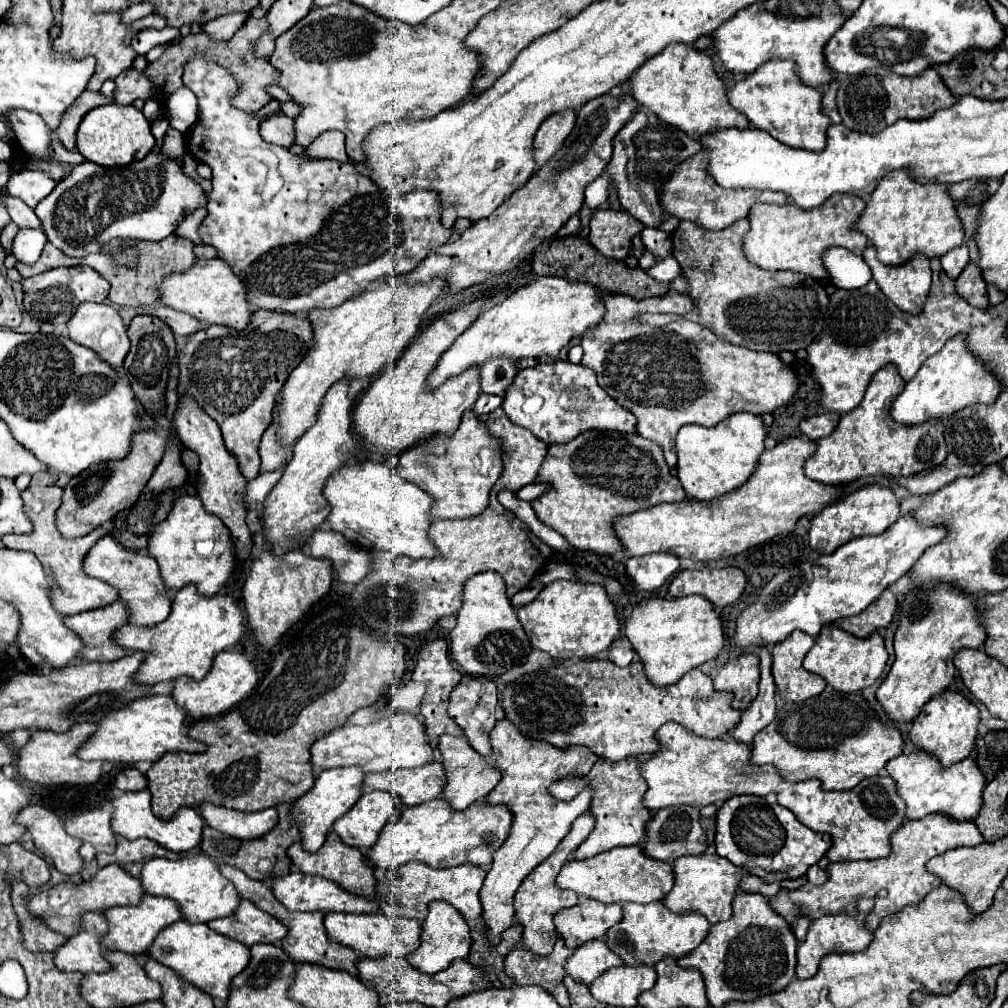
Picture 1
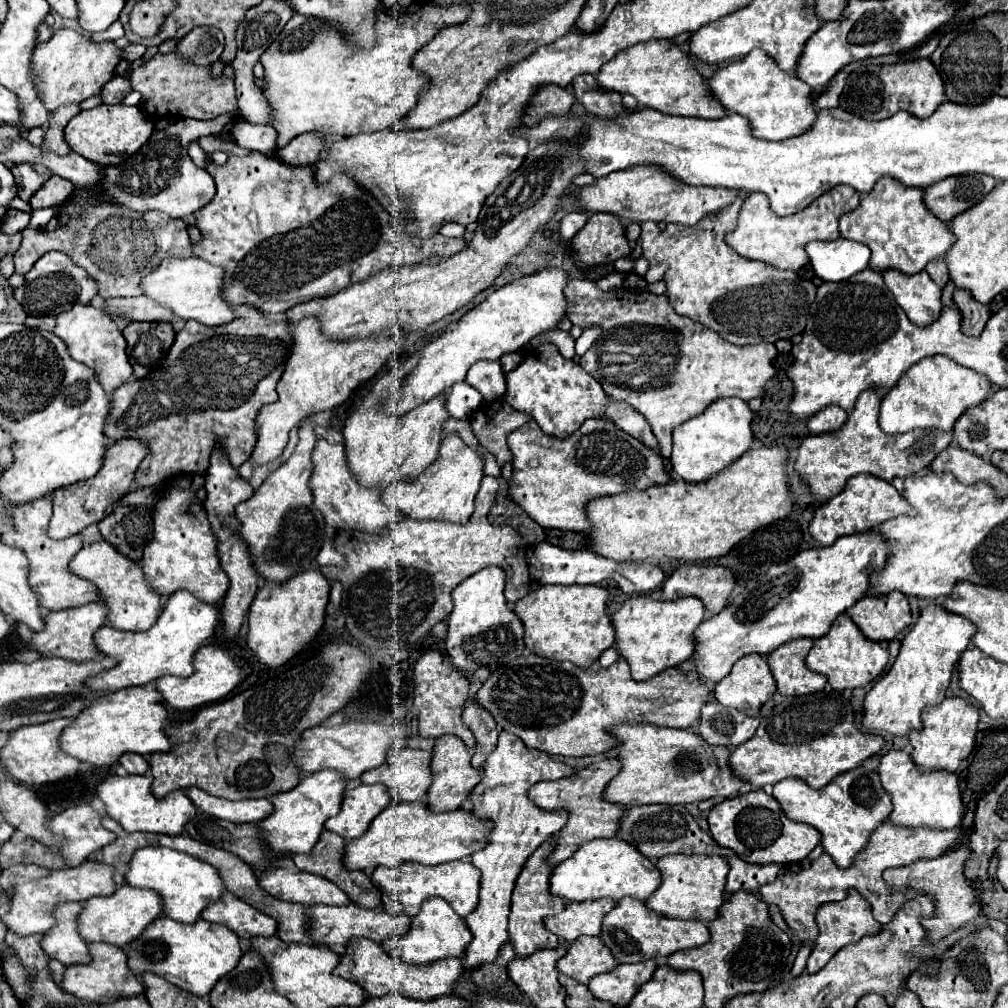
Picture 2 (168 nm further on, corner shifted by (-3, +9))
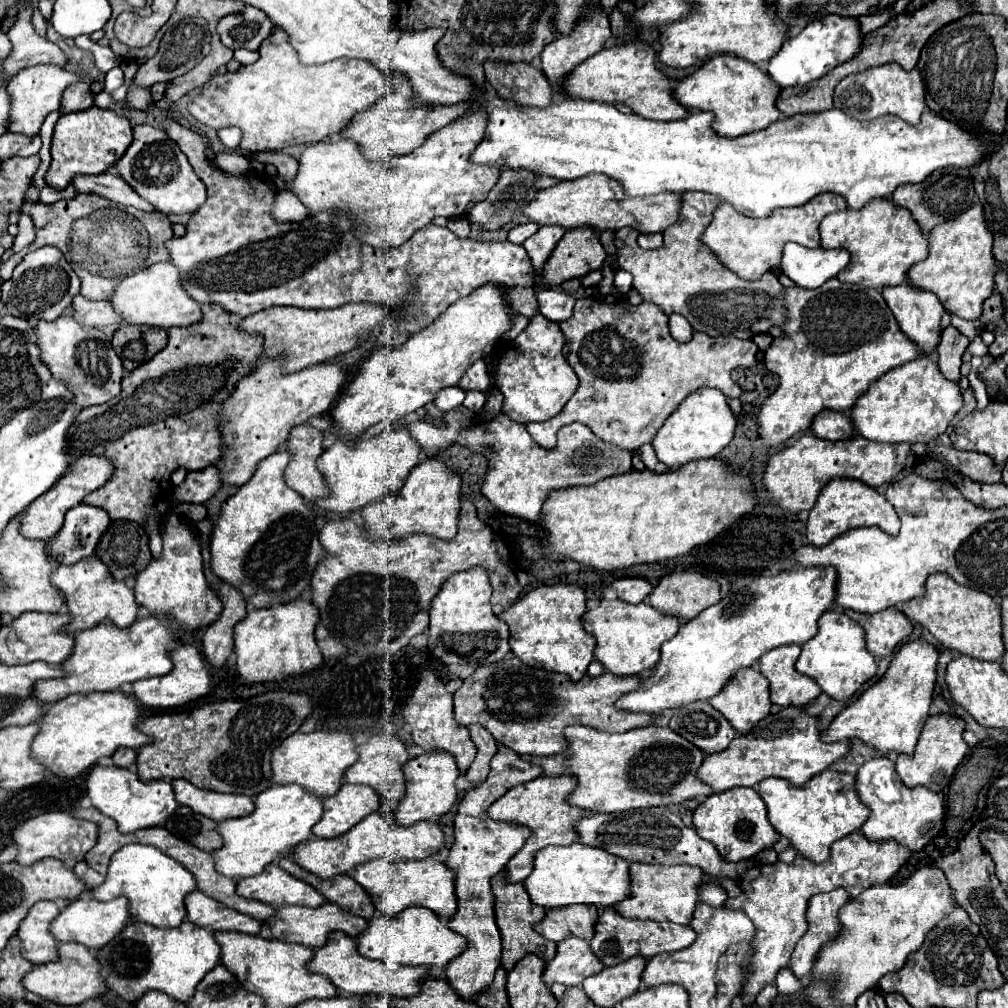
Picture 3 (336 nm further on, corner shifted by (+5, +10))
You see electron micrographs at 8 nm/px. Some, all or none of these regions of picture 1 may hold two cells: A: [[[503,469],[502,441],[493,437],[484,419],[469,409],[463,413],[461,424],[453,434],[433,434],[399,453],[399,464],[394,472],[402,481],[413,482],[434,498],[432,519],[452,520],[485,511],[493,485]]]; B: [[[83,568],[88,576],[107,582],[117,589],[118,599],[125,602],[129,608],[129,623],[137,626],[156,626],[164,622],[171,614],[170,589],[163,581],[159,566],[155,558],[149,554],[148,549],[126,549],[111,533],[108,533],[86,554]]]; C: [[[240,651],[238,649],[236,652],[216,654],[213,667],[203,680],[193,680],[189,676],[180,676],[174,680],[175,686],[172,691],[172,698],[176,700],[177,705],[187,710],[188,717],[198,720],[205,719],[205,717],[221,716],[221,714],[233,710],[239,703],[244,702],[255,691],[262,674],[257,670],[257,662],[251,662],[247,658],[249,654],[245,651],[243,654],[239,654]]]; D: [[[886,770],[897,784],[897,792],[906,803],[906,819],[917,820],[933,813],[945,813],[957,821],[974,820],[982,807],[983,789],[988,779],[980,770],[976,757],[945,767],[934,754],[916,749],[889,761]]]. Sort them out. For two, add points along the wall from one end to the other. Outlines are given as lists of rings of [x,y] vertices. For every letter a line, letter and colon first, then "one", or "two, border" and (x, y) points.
A: one
B: one
C: one
D: one

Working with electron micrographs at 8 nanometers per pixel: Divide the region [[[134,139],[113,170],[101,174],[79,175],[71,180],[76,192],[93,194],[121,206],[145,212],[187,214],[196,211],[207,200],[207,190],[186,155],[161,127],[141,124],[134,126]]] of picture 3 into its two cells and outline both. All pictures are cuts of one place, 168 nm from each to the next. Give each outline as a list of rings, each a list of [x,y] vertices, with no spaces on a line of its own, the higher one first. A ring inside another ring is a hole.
[[[141,124],[134,126],[134,139],[113,168],[137,196],[142,197],[162,214],[187,214],[196,211],[207,200],[207,190],[186,155],[161,127]]]
[[[114,170],[101,174],[76,176],[71,180],[71,185],[76,192],[81,194],[93,194],[111,200],[115,204],[131,206],[145,212],[155,211],[152,204],[137,196],[132,187],[129,187],[128,183],[125,183],[120,176],[117,176]]]

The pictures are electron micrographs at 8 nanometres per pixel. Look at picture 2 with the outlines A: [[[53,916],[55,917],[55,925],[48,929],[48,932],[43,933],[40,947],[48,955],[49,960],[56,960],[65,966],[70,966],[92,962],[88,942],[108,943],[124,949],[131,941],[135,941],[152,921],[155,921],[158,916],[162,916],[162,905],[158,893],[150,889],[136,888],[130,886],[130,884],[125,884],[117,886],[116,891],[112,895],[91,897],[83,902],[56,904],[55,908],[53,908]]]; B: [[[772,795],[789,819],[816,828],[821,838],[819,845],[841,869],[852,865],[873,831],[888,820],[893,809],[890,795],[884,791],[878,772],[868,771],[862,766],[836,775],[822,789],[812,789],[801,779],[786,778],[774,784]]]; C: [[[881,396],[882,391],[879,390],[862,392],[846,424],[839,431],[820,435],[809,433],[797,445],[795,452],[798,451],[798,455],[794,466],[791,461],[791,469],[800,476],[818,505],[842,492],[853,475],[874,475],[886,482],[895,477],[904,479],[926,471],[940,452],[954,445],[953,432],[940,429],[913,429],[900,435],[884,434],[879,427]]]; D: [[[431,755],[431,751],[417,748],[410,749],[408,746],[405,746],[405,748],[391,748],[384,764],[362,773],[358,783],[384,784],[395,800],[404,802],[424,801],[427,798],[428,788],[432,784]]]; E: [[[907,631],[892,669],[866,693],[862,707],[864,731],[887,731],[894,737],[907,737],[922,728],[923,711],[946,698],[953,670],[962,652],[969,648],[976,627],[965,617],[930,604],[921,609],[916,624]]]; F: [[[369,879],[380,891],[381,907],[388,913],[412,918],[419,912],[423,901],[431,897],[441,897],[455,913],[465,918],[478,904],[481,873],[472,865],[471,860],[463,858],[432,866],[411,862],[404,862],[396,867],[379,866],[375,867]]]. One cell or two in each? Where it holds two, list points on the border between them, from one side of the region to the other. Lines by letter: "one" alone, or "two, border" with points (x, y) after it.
A: two, border (83, 902), (77, 918), (78, 933), (87, 942)
B: one
C: one
D: one
E: one
F: one

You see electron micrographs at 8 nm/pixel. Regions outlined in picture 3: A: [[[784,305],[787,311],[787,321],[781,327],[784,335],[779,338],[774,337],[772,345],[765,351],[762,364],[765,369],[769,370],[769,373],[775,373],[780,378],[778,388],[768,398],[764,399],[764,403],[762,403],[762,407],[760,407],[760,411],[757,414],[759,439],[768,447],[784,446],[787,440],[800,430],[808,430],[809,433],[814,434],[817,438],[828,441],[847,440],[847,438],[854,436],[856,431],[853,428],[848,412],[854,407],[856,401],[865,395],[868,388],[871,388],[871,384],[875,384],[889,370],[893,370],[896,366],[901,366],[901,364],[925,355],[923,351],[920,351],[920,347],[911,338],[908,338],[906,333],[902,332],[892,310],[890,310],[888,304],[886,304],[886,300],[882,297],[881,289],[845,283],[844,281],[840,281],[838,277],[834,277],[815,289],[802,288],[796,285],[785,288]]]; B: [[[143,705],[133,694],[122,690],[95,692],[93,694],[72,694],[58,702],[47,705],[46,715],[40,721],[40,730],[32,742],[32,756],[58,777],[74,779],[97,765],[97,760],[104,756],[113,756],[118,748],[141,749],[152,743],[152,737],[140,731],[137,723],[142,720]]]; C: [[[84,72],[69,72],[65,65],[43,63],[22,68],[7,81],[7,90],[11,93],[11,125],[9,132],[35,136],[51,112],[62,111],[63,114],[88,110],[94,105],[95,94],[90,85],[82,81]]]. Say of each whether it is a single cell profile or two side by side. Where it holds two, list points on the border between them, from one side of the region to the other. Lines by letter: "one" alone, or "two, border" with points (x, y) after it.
A: two, border (847, 413), (825, 408), (811, 420), (808, 429)
B: one
C: two, border (81, 81), (71, 84), (63, 92), (59, 109)

